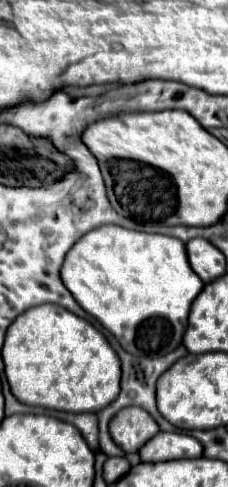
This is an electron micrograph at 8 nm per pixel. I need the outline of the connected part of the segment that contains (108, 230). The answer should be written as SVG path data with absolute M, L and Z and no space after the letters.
M101 225L85 233L67 251L61 267L61 281L75 297L75 301L115 335L115 339L127 353L139 357L161 357L181 343L191 303L203 289L201 279L197 279L197 275L193 275L193 269L189 267L185 245L179 239L131 231L121 225Z

